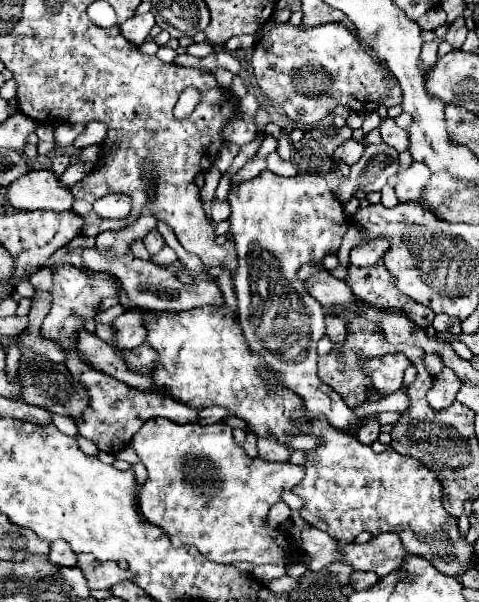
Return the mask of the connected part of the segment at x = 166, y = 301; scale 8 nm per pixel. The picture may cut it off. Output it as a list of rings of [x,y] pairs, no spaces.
[[[96,248],[90,250],[82,250],[82,260],[84,264],[94,270],[94,272],[110,272],[114,276],[118,276],[125,292],[128,292],[128,298],[132,304],[140,306],[140,308],[152,308],[152,310],[192,310],[196,306],[224,306],[226,300],[222,296],[222,290],[218,288],[216,282],[208,282],[208,280],[196,280],[194,284],[182,284],[172,270],[160,268],[152,262],[140,260],[134,254],[128,254],[124,258],[116,258],[116,260],[108,260],[104,258]]]

